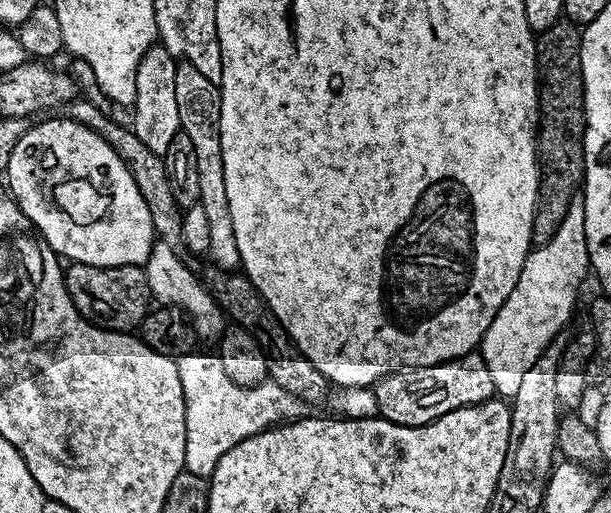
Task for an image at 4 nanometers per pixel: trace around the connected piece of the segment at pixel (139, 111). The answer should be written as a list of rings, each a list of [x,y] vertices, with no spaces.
[[[155,44],[145,52],[137,67],[136,98],[132,105],[134,114],[130,127],[148,150],[161,157],[166,154],[172,139],[181,131],[180,110],[177,109],[176,99],[177,65],[177,59],[165,47]]]

